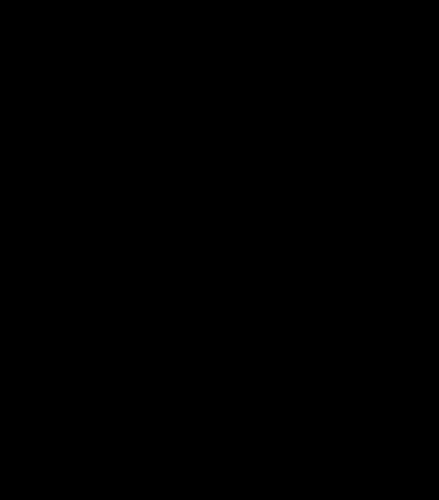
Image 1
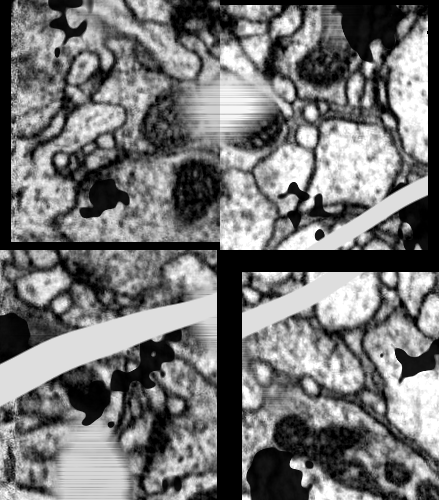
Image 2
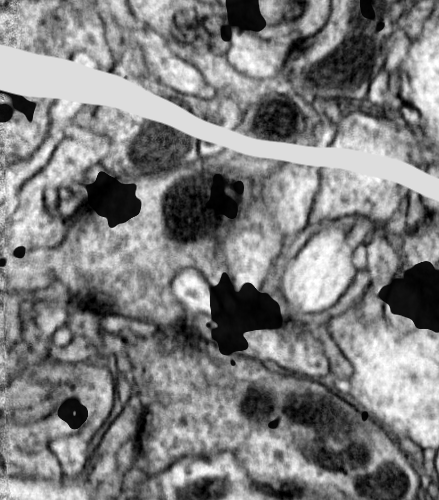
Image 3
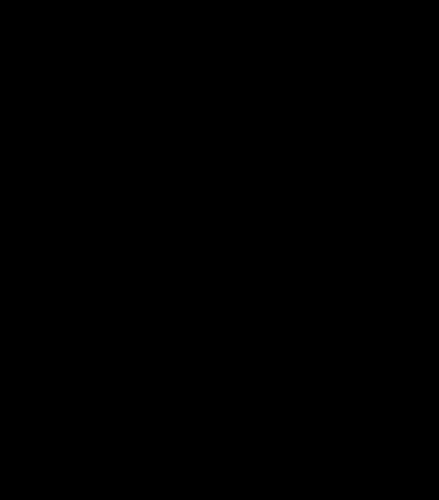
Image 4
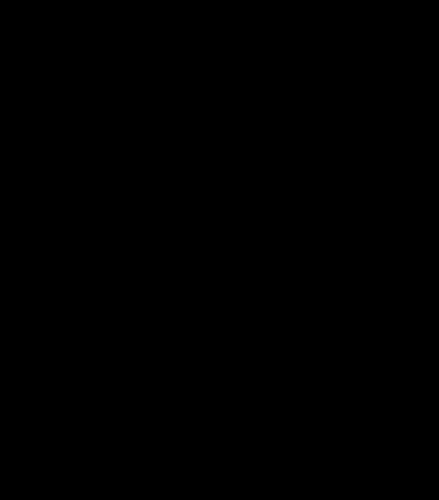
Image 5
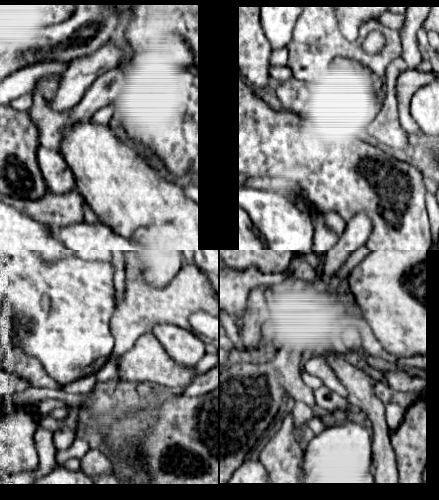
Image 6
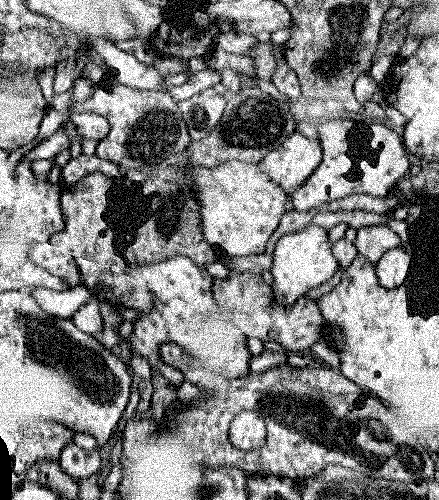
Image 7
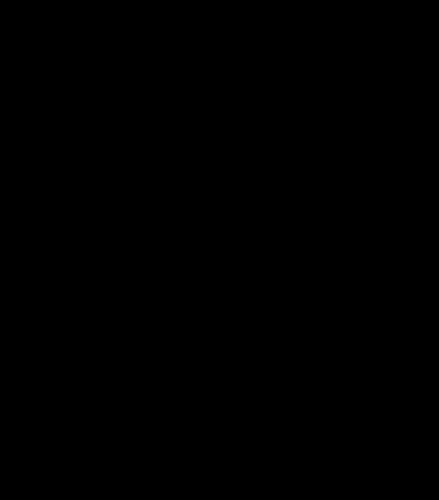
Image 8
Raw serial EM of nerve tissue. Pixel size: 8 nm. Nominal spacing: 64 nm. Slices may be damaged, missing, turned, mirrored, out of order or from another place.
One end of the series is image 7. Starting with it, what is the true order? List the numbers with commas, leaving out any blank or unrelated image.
7, 2, 3, 6

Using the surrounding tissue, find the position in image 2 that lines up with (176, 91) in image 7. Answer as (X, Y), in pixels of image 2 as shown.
(192, 75)

